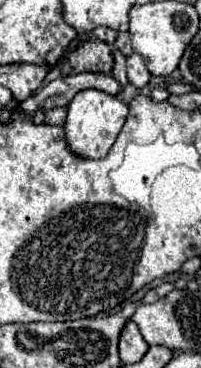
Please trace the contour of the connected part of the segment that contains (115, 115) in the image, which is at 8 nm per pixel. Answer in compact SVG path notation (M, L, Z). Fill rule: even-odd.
M99 89L79 91L67 107L67 121L65 121L65 135L71 151L79 153L81 157L103 159L111 149L111 145L115 143L121 127L125 125L127 113L129 113L127 105L105 91Z

